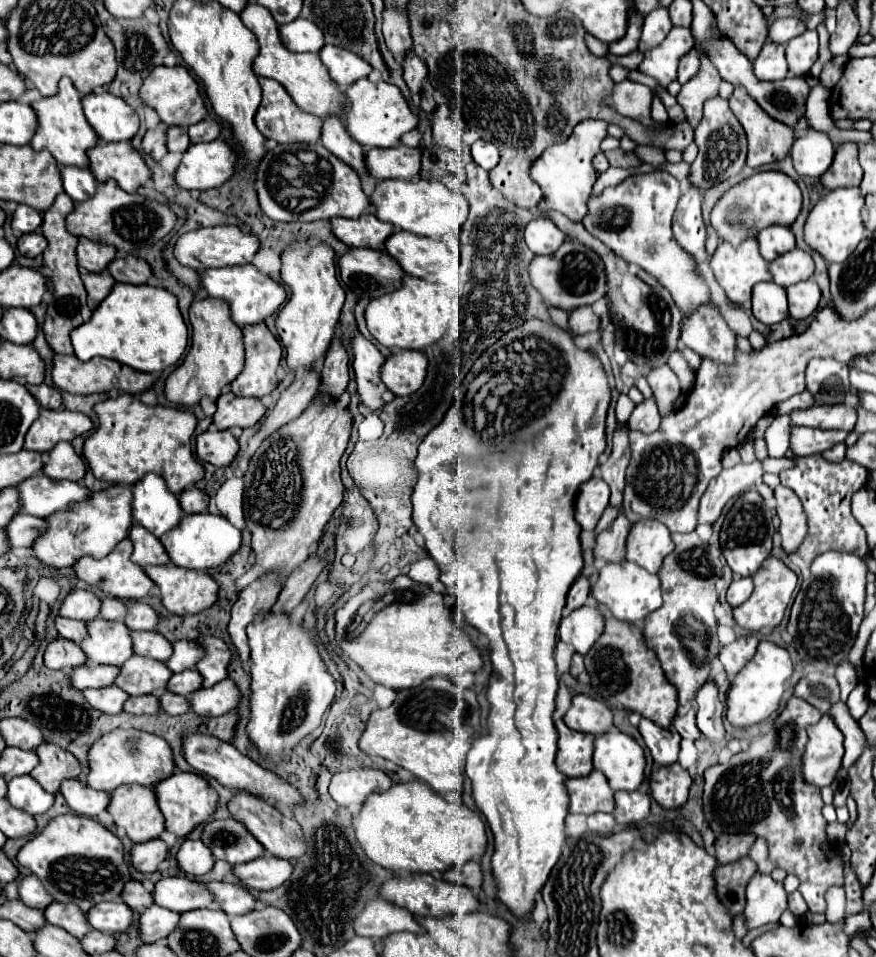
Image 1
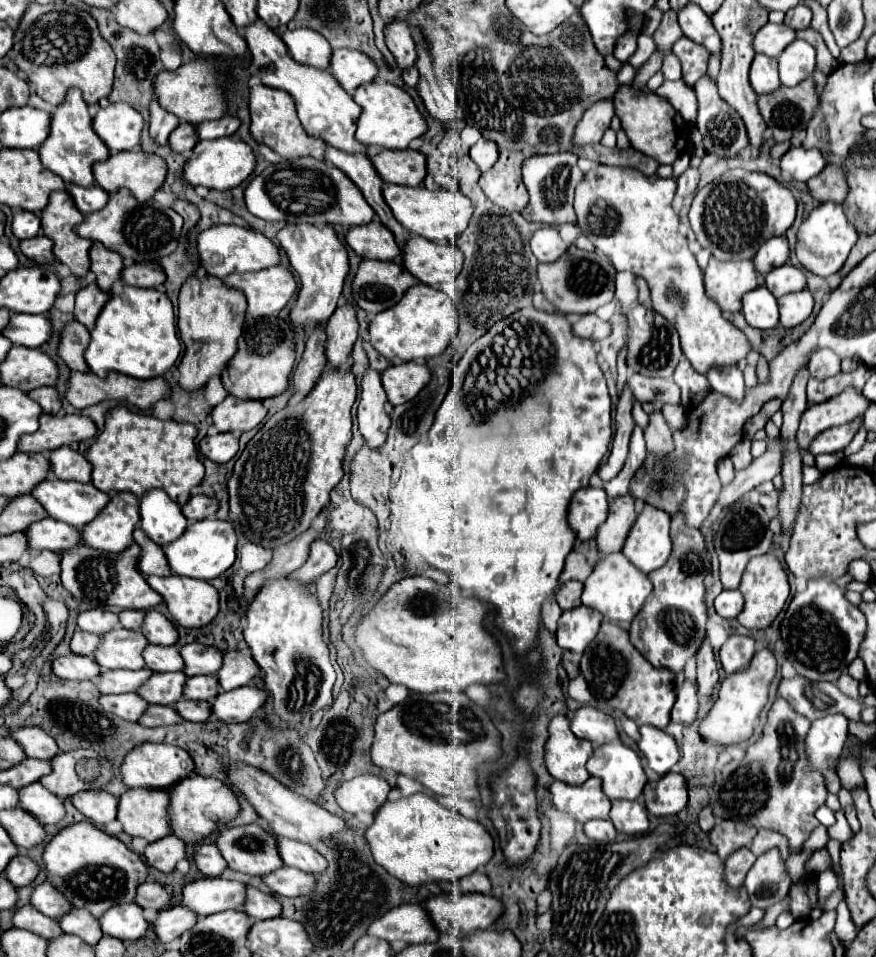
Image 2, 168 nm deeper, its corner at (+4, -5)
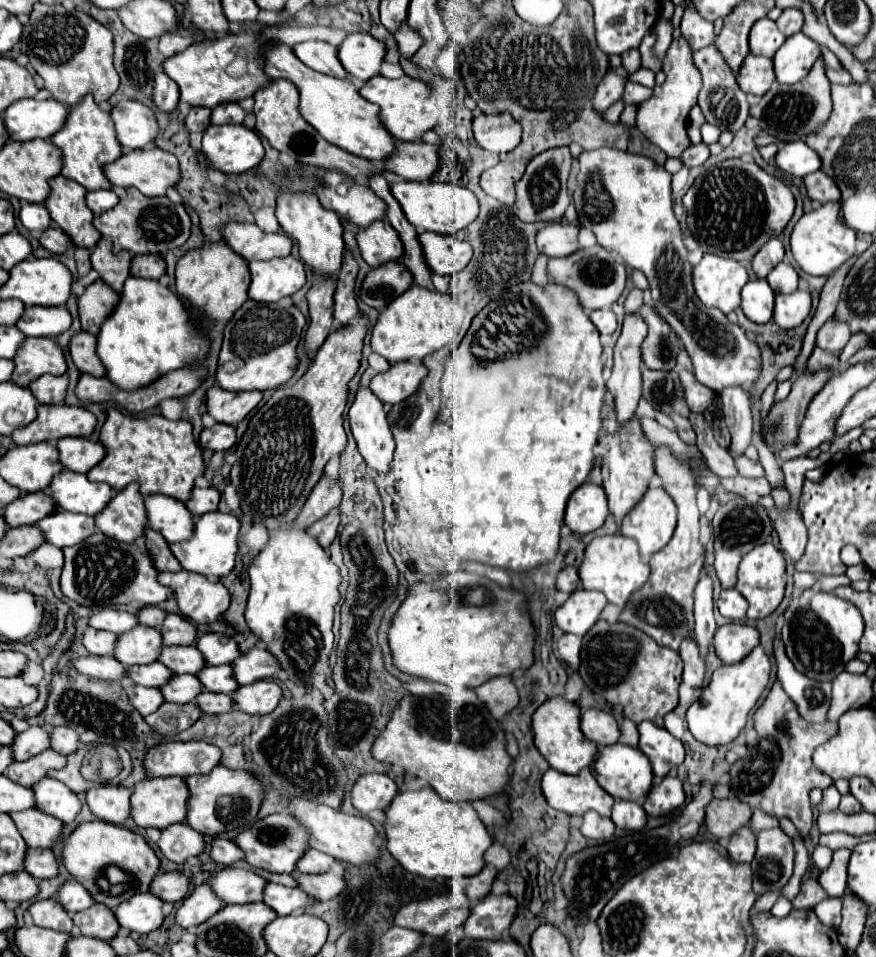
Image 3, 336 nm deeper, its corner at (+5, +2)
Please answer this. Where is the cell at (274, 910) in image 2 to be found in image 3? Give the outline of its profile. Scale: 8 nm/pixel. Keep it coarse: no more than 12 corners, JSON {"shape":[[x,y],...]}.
{"shape":[[264,887],[264,903],[276,915],[290,915],[312,903],[298,887]]}

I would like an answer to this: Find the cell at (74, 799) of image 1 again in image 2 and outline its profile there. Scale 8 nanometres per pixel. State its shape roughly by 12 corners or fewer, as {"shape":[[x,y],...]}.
{"shape":[[105,790],[75,794],[73,806],[95,826],[117,816],[117,798]]}

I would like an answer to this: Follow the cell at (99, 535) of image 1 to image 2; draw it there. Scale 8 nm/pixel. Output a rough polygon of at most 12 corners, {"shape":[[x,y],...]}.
{"shape":[[119,492],[81,532],[87,546],[133,544],[139,498]]}

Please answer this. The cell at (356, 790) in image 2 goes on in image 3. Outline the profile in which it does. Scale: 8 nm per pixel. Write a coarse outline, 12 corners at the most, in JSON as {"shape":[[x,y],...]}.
{"shape":[[384,773],[360,775],[352,805],[366,815],[386,809],[396,783]]}

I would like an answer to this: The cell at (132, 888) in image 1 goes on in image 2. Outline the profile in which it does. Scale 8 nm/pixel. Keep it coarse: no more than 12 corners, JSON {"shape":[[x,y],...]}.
{"shape":[[147,880],[137,888],[141,908],[163,910],[171,894],[165,886]]}

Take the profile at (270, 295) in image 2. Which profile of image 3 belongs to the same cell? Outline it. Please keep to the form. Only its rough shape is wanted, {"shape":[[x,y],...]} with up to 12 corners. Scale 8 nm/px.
{"shape":[[294,257],[252,261],[248,297],[276,303],[306,283]]}

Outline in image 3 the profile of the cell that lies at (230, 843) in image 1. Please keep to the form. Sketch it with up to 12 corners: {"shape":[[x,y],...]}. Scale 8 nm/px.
{"shape":[[286,813],[268,815],[234,843],[254,869],[290,873],[308,849]]}

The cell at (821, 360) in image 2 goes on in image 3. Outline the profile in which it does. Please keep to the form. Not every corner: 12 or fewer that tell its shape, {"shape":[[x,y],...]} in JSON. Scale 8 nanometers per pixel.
{"shape":[[826,321],[816,347],[840,353],[848,343],[848,325]]}

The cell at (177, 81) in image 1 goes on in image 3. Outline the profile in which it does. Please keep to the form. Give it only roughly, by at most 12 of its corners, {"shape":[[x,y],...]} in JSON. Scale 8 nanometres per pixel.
{"shape":[[226,33],[194,43],[162,63],[180,101],[214,109],[254,95],[270,79],[262,53],[250,71],[226,67],[258,33]]}

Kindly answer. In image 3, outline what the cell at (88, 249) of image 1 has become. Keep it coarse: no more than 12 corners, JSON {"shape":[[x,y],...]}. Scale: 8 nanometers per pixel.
{"shape":[[108,239],[92,251],[92,267],[114,291],[122,291],[132,255],[112,253]]}

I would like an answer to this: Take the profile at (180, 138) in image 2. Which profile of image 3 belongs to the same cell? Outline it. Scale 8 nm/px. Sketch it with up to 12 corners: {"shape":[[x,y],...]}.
{"shape":[[192,107],[184,125],[202,133],[210,125],[210,109]]}

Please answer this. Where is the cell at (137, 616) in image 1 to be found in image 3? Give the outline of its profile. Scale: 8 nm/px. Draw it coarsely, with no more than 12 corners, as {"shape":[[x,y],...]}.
{"shape":[[166,613],[164,645],[190,645],[198,635],[192,623]]}

